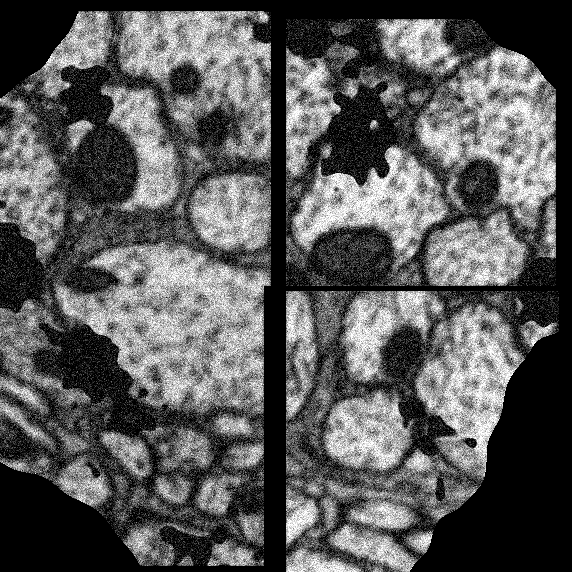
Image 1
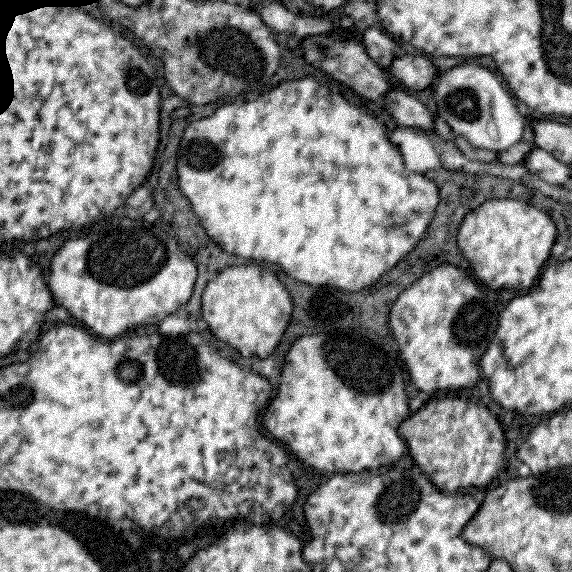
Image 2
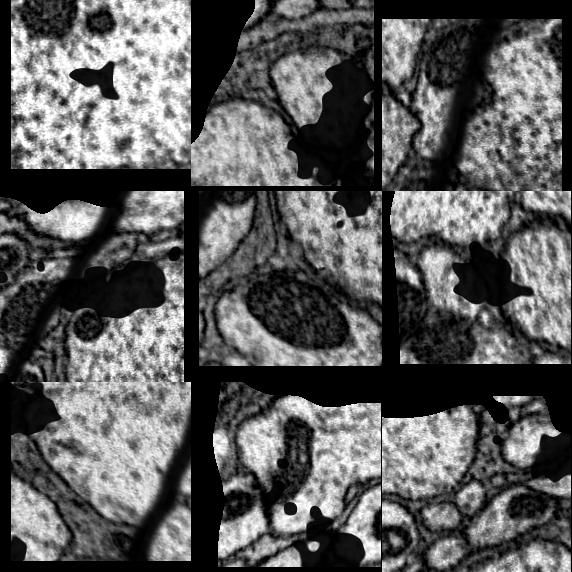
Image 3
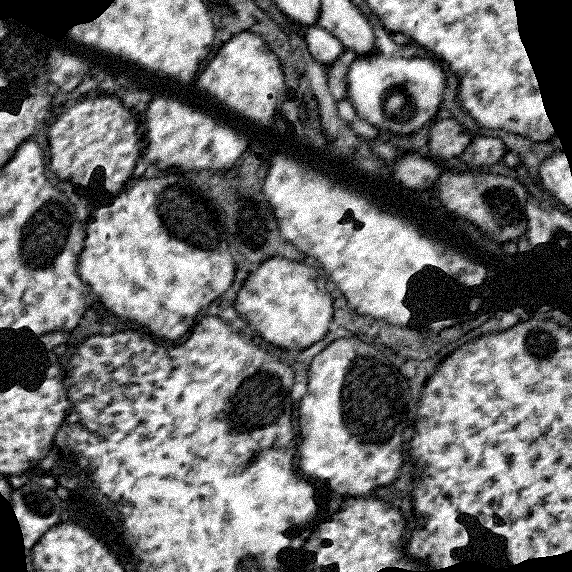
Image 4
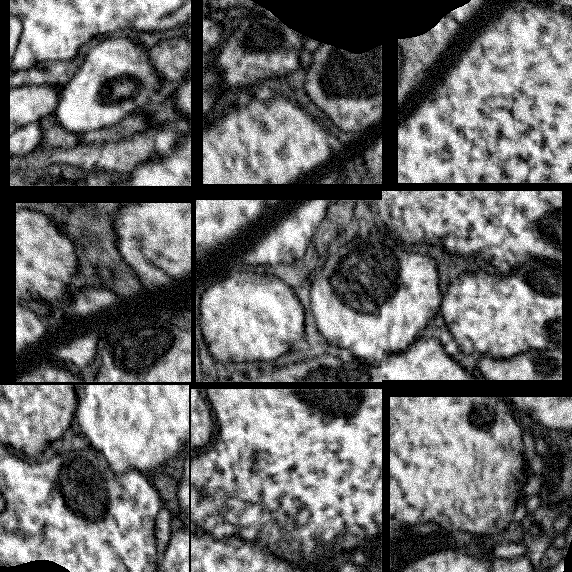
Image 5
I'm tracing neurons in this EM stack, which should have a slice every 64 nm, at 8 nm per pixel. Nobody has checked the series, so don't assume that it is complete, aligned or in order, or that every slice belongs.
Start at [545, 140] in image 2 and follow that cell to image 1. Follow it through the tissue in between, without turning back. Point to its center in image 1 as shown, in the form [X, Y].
[363, 543]

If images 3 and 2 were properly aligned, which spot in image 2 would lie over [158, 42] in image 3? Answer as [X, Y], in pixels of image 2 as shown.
[75, 389]

